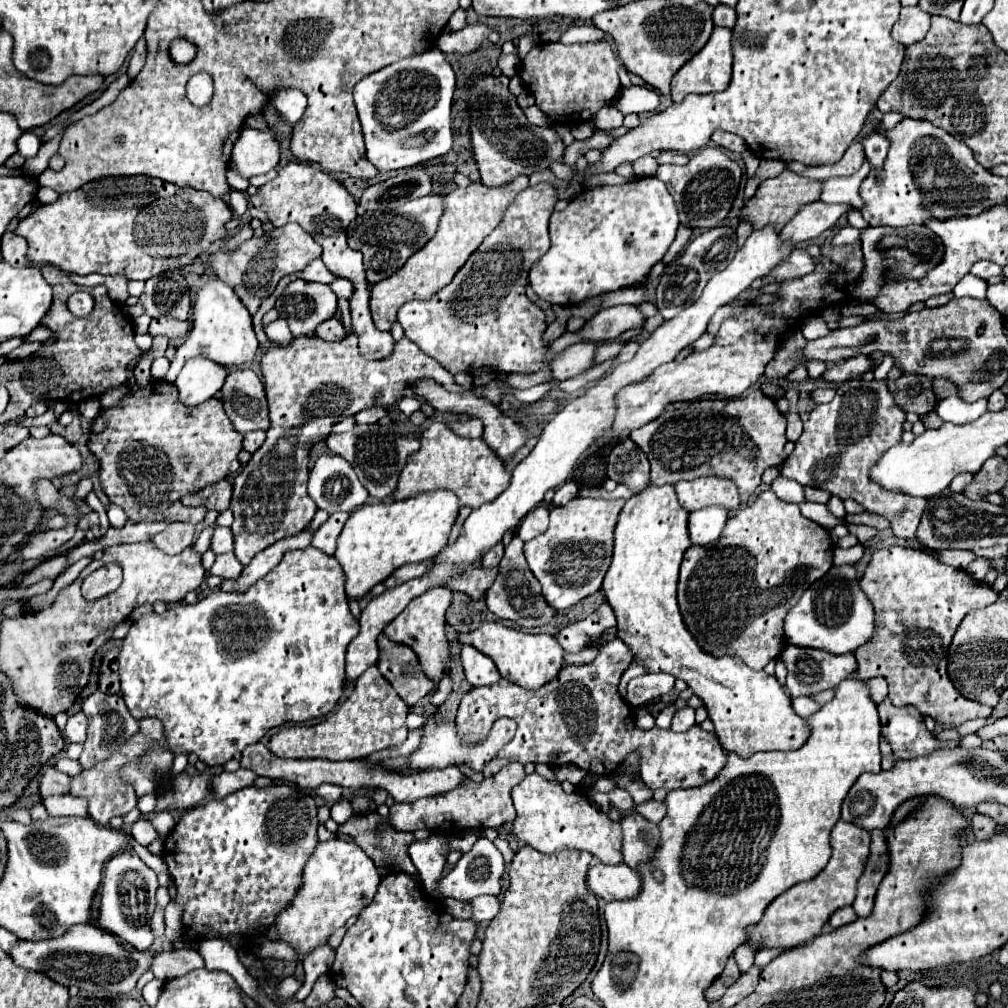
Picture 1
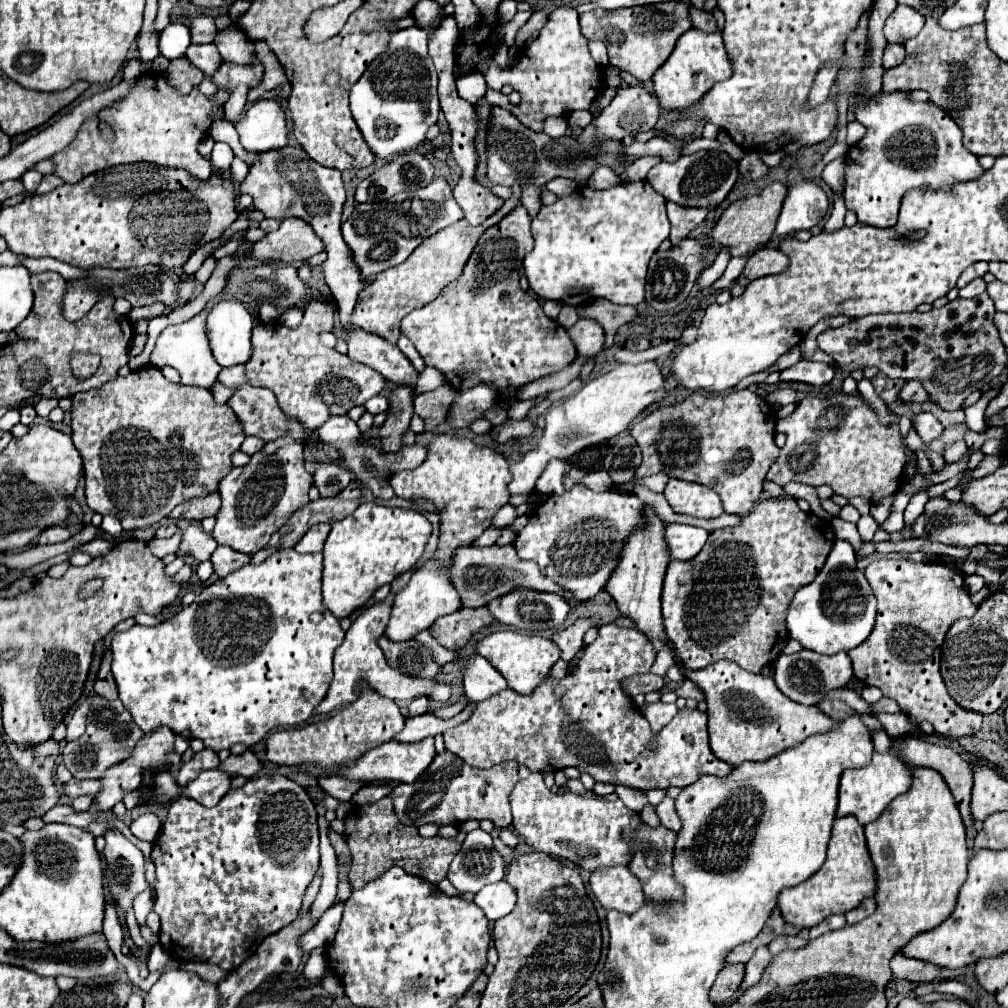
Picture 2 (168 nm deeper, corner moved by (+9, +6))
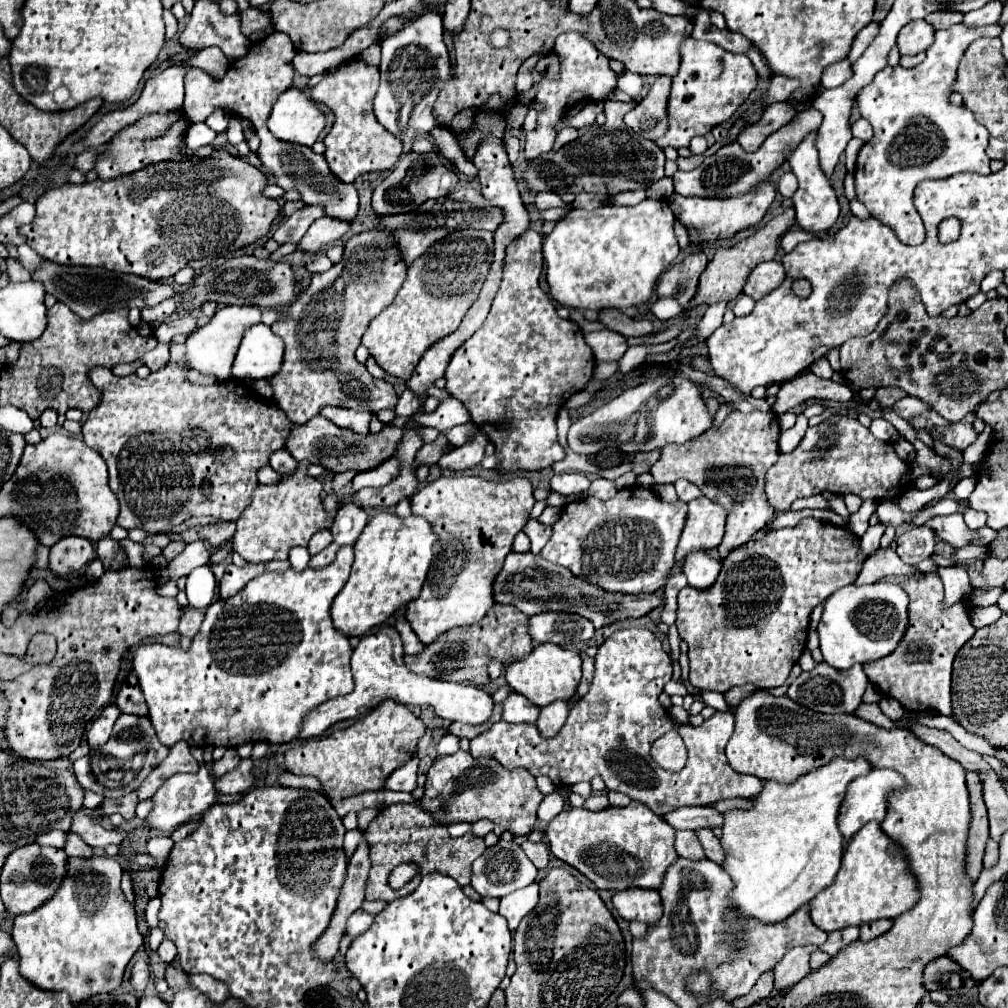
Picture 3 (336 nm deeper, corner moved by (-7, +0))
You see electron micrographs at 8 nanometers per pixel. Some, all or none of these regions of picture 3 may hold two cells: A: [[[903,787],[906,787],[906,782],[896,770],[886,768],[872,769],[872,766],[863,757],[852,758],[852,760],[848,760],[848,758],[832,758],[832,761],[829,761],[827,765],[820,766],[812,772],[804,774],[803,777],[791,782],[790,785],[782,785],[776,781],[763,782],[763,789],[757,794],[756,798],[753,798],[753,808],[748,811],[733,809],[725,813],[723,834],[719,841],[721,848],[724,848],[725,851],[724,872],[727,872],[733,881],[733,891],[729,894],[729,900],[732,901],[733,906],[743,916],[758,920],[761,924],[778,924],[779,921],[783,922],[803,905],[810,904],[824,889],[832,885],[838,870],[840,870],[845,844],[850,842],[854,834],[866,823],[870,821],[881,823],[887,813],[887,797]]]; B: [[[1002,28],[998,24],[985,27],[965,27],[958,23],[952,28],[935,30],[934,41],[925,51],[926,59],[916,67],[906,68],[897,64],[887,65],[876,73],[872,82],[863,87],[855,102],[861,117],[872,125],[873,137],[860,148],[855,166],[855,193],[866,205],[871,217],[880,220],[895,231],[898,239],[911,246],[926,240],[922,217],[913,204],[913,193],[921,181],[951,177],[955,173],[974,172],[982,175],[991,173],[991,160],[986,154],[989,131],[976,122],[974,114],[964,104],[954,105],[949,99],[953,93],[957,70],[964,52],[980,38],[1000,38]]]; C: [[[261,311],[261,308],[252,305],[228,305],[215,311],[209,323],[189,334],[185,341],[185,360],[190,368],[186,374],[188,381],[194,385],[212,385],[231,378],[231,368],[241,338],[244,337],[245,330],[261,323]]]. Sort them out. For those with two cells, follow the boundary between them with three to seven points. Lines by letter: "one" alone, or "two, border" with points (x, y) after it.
A: two, border (872, 769), (856, 777), (845, 789), (837, 817), (838, 830), (844, 844)
B: one
C: two, border (190, 368), (204, 373), (212, 373), (217, 381)

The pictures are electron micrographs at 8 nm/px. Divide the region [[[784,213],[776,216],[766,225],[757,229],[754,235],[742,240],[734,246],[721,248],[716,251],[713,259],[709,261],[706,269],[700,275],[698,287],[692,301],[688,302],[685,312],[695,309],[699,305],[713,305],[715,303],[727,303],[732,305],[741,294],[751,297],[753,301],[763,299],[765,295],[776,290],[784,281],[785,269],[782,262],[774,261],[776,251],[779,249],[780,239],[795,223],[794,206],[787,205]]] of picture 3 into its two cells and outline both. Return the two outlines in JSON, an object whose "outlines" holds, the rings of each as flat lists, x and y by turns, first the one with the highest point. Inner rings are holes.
{"outlines":[[[787,205,788,209,784,209,784,213,776,216,771,221,768,221,766,225,757,229,754,235,742,240,734,246,721,248,716,251,713,259,709,261,706,269,700,275,698,287,692,301,688,302,685,312,695,309,699,305,713,305,715,303,727,303,732,305,735,299,742,294,742,289,746,280,753,269,758,266,759,263,772,261,779,249,780,239,784,236,784,233,788,229,793,228,795,223,795,210,794,206]],[[772,260,759,263,748,276,742,294,756,302,776,290,781,281,784,281,784,276,785,269,782,262]]]}

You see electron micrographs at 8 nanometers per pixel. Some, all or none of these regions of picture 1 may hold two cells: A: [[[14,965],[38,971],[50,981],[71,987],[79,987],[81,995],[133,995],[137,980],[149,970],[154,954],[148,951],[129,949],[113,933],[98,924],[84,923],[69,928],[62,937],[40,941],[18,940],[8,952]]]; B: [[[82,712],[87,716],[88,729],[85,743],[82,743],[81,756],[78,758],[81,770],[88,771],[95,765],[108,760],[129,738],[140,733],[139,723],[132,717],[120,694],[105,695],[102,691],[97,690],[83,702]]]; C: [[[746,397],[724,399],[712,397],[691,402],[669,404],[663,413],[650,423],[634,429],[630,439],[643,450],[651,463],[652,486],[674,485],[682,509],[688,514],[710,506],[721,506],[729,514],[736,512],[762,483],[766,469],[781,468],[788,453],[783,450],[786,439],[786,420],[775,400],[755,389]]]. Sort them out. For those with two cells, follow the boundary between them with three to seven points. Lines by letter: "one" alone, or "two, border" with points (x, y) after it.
A: one
B: one
C: two, border (673, 484), (681, 479), (691, 480), (708, 475), (728, 478), (736, 487), (742, 503)

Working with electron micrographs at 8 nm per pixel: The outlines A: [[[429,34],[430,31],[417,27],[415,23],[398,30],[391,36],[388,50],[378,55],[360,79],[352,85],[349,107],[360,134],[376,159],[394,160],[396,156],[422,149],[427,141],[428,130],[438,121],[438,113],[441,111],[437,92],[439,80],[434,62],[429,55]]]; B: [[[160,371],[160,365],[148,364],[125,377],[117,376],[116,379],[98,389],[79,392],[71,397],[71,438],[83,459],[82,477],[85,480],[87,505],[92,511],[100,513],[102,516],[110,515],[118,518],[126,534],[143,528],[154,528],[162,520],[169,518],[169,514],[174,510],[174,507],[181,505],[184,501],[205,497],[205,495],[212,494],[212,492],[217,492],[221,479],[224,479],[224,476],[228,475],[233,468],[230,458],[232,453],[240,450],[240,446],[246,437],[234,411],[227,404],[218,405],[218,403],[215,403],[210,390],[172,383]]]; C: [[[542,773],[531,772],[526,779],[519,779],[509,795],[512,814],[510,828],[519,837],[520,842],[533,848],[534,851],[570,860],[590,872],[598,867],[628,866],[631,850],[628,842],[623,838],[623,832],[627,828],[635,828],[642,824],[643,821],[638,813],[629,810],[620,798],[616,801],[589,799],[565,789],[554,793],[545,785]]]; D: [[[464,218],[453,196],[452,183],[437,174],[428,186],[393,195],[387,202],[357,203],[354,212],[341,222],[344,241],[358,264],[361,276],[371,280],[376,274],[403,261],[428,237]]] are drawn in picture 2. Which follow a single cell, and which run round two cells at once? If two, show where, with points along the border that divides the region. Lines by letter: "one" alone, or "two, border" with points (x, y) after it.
A: one
B: one
C: one
D: one

